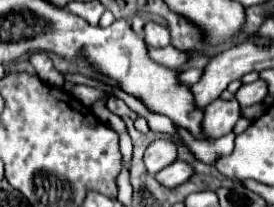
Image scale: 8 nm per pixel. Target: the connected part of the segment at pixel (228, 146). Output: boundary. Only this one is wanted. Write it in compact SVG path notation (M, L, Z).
M174 125L174 129L178 131L178 135L182 137L182 141L186 141L186 145L190 147L192 155L202 161L202 163L214 163L218 157L228 155L234 149L234 133L228 133L220 139L208 139L208 141L198 141L194 139L190 133L186 133L184 129L180 129L180 125Z

